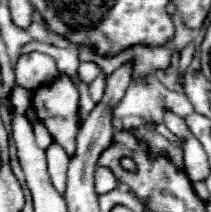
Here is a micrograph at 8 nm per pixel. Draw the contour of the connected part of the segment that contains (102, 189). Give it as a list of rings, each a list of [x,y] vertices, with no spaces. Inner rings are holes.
[[[97,168],[95,170],[95,190],[97,194],[105,194],[109,190],[113,190],[117,186],[117,178],[113,176],[113,172],[109,172],[109,168]]]

